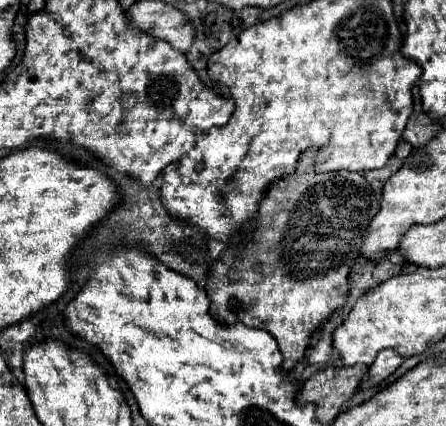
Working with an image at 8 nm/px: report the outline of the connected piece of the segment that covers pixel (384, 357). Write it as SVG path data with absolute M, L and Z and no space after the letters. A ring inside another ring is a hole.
M383 349L377 357L375 357L375 361L371 363L371 367L369 367L369 371L367 371L367 377L361 381L361 389L371 389L371 387L375 387L375 385L379 385L383 379L387 379L399 365L403 363L403 359L399 359L399 355L395 355L395 351L391 351L391 349Z

